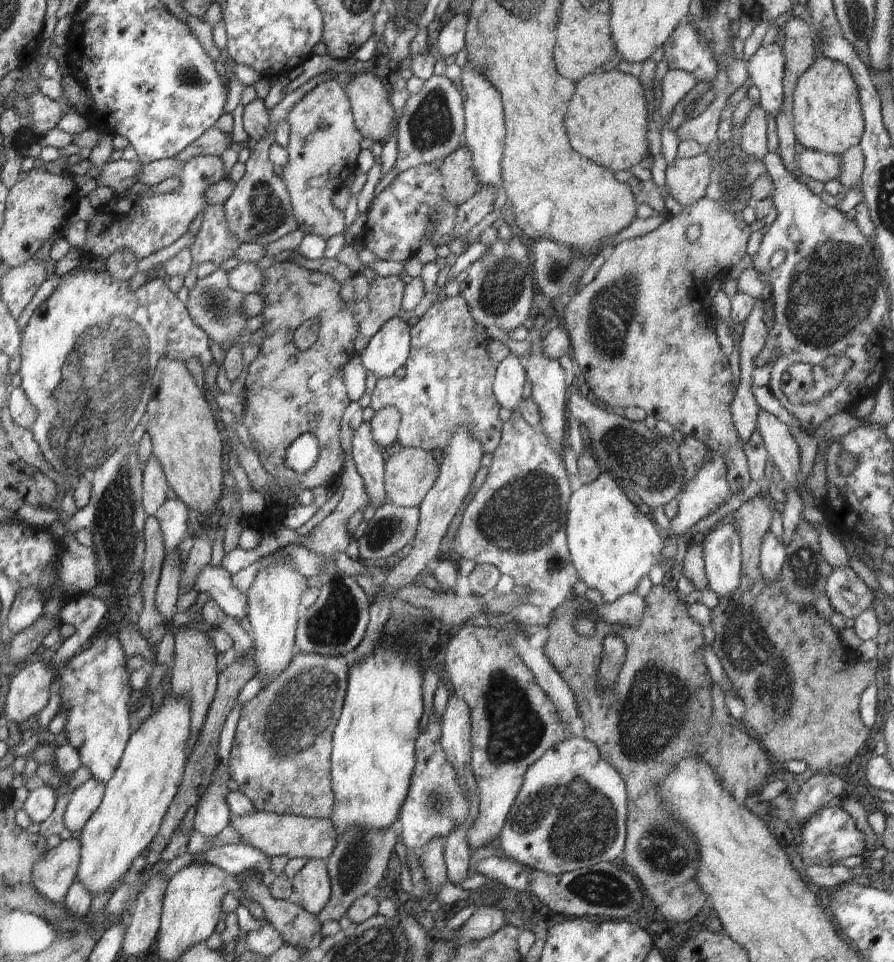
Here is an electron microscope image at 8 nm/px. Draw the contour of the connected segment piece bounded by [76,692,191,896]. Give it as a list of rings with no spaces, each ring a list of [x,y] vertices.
[[[171,694],[164,698],[158,710],[152,710],[150,716],[140,723],[137,730],[130,734],[120,758],[113,778],[104,786],[100,807],[84,824],[80,836],[80,865],[77,869],[76,881],[81,883],[92,896],[112,891],[112,887],[122,877],[126,877],[136,857],[144,855],[154,841],[160,826],[164,821],[170,804],[175,800],[183,780],[185,762],[188,754],[188,739],[190,738],[190,708],[188,698],[174,698]]]

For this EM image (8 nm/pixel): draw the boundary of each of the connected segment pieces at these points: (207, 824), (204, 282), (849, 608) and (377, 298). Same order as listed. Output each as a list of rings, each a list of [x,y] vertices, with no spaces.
[[[218,770],[213,771],[217,778],[206,790],[200,803],[196,806],[198,811],[195,813],[195,831],[206,837],[214,837],[220,834],[224,828],[229,826],[230,810],[225,802],[226,794],[230,791],[227,783],[230,779],[230,772]]]
[[[218,268],[206,278],[198,279],[196,286],[189,290],[189,300],[185,303],[188,316],[192,318],[194,324],[203,328],[208,338],[218,344],[220,348],[223,348],[223,345],[230,341],[234,346],[234,342],[238,342],[242,334],[246,332],[245,327],[250,319],[242,312],[244,295],[230,289],[227,272]]]
[[[848,565],[833,568],[825,583],[825,594],[833,610],[845,619],[854,619],[872,608],[873,592]]]
[[[377,276],[369,284],[367,297],[370,304],[370,312],[359,323],[358,334],[354,346],[358,355],[364,352],[364,348],[374,334],[382,329],[385,322],[398,316],[402,310],[402,298],[405,292],[406,277],[404,276]]]

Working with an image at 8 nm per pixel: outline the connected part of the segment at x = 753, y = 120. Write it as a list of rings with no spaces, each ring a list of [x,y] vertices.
[[[754,106],[748,113],[742,130],[740,141],[741,150],[757,162],[769,154],[767,148],[767,117],[765,111],[758,106]]]

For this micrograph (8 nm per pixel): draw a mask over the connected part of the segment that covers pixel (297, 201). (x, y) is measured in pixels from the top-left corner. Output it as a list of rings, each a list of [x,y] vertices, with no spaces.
[[[336,78],[319,83],[308,92],[287,115],[286,122],[291,129],[290,142],[285,148],[288,161],[280,178],[291,201],[294,222],[305,235],[316,234],[324,241],[328,241],[335,235],[344,234],[345,214],[333,206],[331,198],[335,192],[344,187],[344,182],[349,176],[356,174],[357,159],[362,151],[361,143],[364,136],[356,127],[346,94]]]

